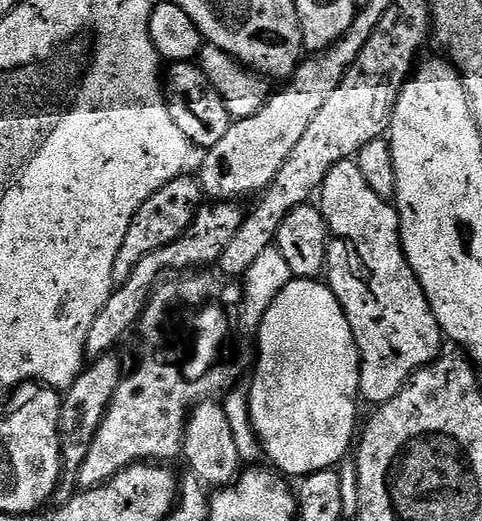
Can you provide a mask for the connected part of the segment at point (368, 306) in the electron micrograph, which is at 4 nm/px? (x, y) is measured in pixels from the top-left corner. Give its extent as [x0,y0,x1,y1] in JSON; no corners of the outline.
[318,159,442,405]

